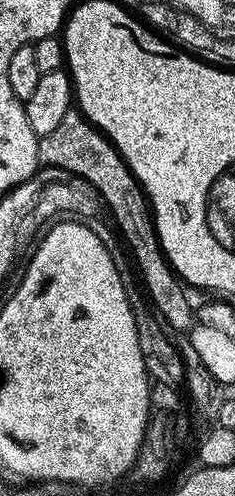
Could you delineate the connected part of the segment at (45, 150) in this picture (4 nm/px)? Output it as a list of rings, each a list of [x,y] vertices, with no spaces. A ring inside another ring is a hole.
[[[72,108],[61,119],[61,124],[54,132],[49,132],[49,136],[39,140],[39,160],[44,167],[52,166],[55,170],[72,174],[67,176],[86,184],[102,199],[106,213],[111,213],[110,221],[117,227],[118,237],[129,251],[130,261],[141,279],[142,289],[154,313],[172,331],[190,331],[193,326],[193,306],[191,310],[191,302],[186,294],[188,291],[159,248],[159,233],[155,230],[153,215],[143,187],[135,179],[135,173],[128,168],[125,159],[111,145],[107,135],[96,130],[78,109]]]

